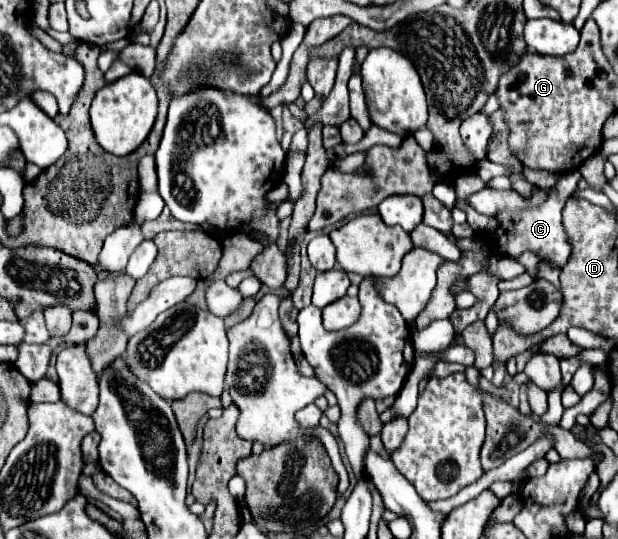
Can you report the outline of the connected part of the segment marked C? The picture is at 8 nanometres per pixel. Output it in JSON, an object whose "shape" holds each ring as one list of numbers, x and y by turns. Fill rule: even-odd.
{"shape":[[575,169,573,173,565,173,561,175,559,183,553,187,549,199,537,207,537,209,527,209,527,211,513,211,513,213,499,213,497,221,499,227,495,233,487,235,487,245,493,247,491,251,497,255,507,255,507,257,517,257,523,251,535,251,543,261,553,261,557,267,563,267,569,261,571,255,571,245,569,245,569,237,563,229,563,221,561,221,561,211,565,207,565,201,575,193,577,189,577,181,581,179,581,173],[515,239,515,245,513,245],[497,247,497,249,495,249]]}

